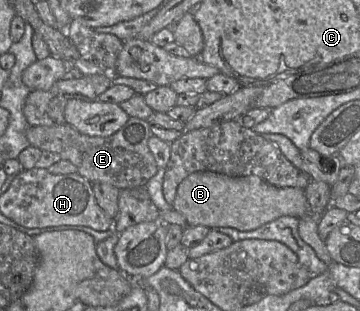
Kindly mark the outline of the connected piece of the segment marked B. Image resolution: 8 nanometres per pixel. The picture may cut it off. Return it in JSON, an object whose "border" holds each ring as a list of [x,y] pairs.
{"border":[[[198,171],[187,176],[179,184],[171,206],[184,216],[187,226],[205,226],[209,228],[231,227],[239,231],[257,229],[282,216],[300,218],[308,213],[308,202],[302,189],[276,187],[256,175],[230,177],[212,171]]]}

